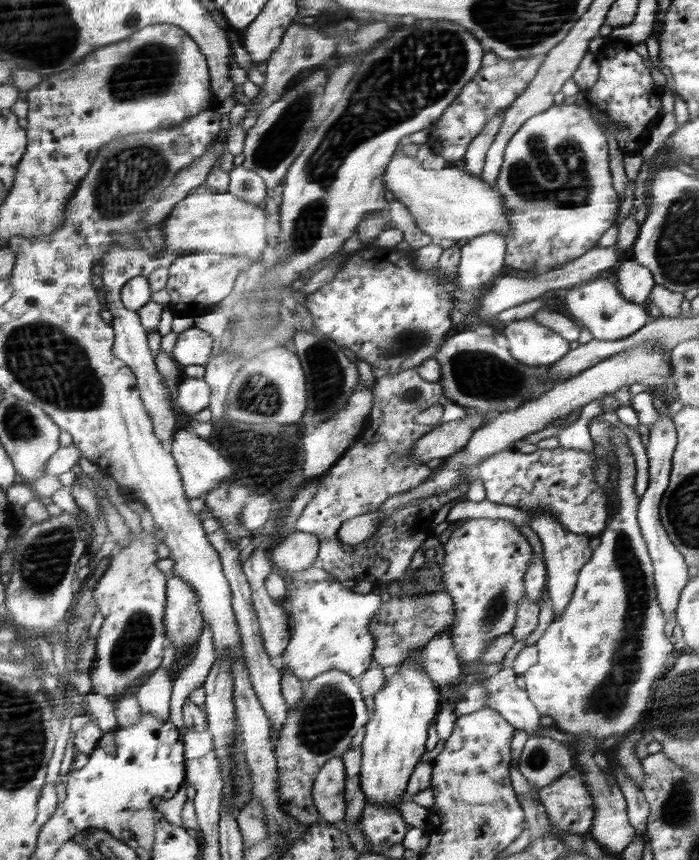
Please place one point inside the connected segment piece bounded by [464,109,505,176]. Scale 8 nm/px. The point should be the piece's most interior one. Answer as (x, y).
(475, 156)

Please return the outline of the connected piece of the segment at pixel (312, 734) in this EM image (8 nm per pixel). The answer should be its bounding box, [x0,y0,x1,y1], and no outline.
[275,669,370,824]

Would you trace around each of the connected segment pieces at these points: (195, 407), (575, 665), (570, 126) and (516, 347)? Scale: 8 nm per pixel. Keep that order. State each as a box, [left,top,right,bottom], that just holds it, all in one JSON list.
[[176,377,212,414],[522,425,674,746],[495,103,620,275],[503,318,570,367]]

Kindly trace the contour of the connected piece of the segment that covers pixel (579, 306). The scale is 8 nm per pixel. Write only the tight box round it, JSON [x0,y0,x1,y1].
[564,276,646,341]

